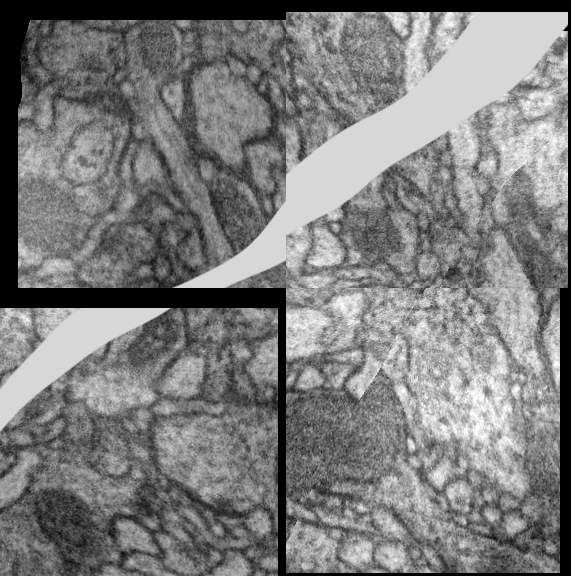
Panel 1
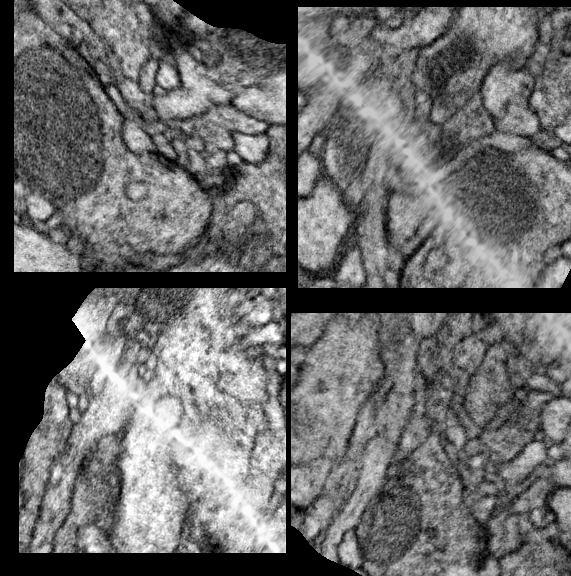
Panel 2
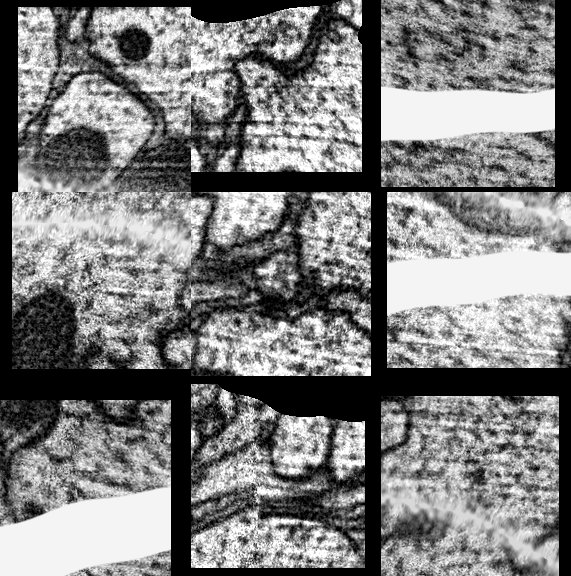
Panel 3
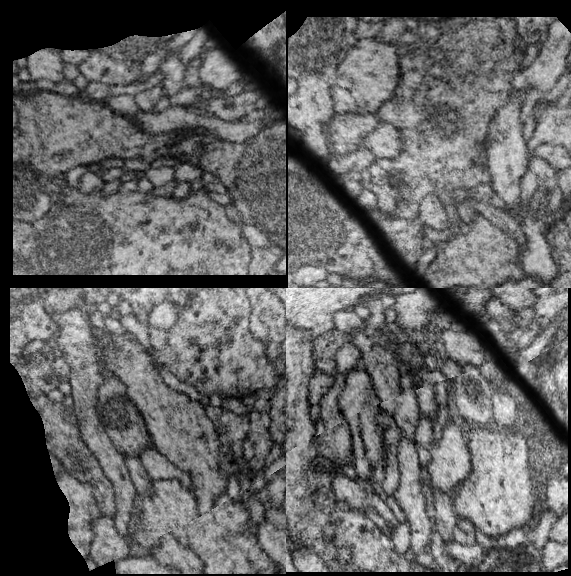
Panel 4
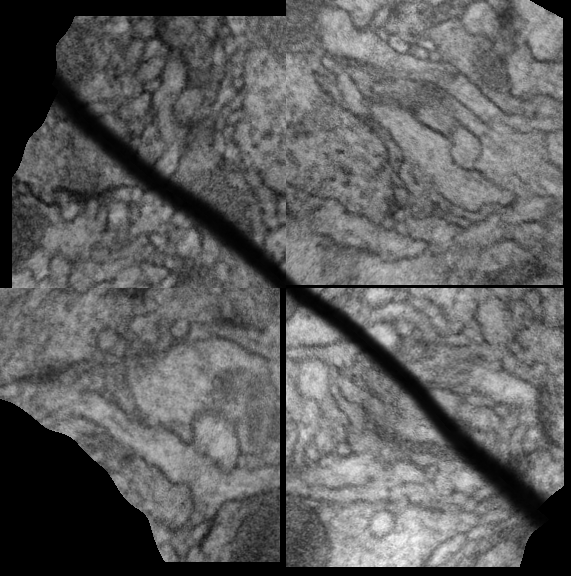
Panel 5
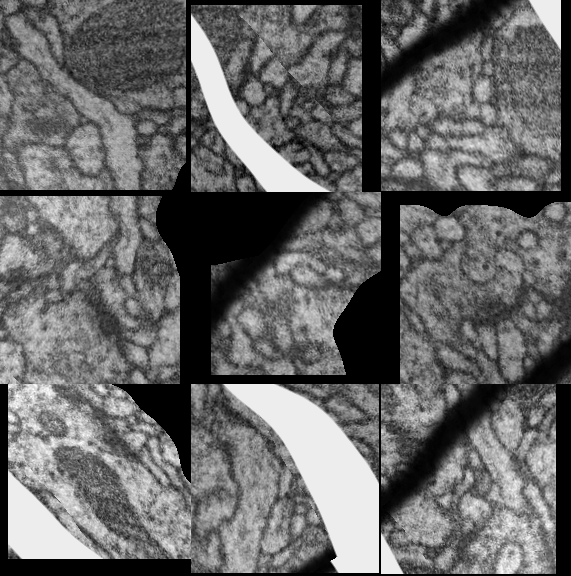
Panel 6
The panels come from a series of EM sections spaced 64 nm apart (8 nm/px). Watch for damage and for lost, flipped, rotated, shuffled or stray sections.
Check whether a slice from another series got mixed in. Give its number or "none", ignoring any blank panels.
3

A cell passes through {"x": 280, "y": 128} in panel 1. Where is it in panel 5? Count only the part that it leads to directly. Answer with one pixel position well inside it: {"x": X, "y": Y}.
{"x": 485, "y": 419}

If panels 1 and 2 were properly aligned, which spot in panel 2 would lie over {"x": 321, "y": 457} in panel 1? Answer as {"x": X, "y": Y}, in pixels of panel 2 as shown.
{"x": 56, "y": 121}

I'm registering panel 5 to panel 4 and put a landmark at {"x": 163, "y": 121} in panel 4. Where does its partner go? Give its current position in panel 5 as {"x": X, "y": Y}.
{"x": 171, "y": 87}

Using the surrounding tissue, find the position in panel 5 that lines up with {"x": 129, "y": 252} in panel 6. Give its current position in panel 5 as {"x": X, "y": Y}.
{"x": 106, "y": 419}

